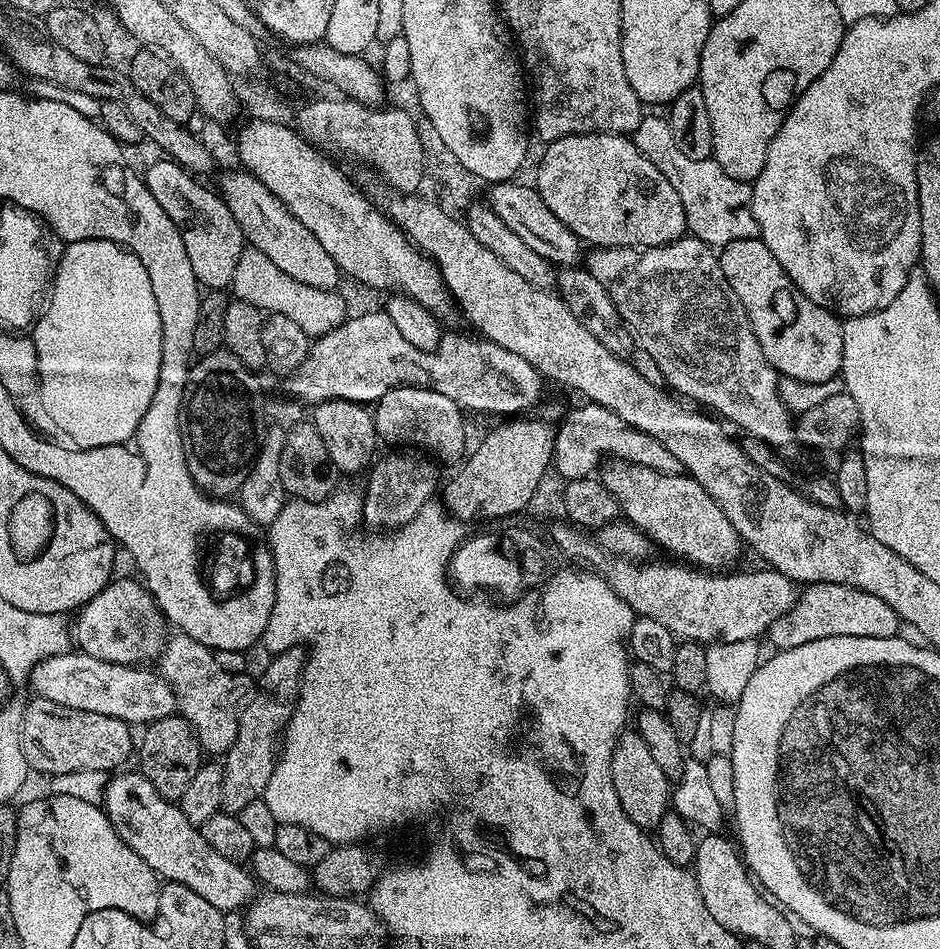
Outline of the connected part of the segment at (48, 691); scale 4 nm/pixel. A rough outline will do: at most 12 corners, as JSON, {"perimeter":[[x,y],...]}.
{"perimeter":[[69,650],[35,664],[36,696],[147,726],[177,711],[144,666]]}

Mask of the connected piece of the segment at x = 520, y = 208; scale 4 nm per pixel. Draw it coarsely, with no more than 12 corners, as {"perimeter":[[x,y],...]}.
{"perimeter":[[531,183],[491,185],[488,207],[553,266],[582,241]]}

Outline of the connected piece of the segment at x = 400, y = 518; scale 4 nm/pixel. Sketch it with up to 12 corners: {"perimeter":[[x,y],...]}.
{"perimeter":[[427,457],[377,459],[362,498],[369,529],[410,522],[439,489]]}

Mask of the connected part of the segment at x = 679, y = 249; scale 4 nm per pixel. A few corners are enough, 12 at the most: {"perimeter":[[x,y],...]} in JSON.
{"perimeter":[[691,234],[596,248],[673,393],[772,449],[793,443],[719,255]]}

